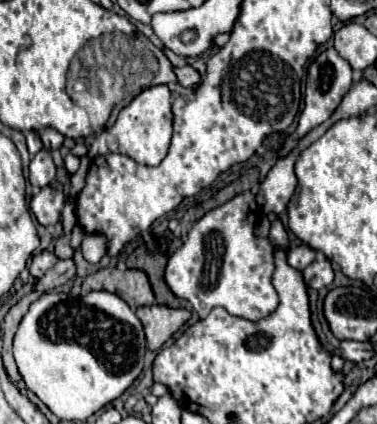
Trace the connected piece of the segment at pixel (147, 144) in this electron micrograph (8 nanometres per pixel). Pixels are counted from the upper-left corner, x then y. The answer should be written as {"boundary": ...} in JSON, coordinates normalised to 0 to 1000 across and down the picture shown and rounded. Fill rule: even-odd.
{"boundary":[[[440,200],[393,205],[313,267],[302,295],[279,302],[249,330],[236,351],[236,373],[286,361],[324,361],[350,370],[371,389],[419,389],[446,361],[456,328],[456,290],[462,290],[462,271],[456,271],[451,210]]]}

